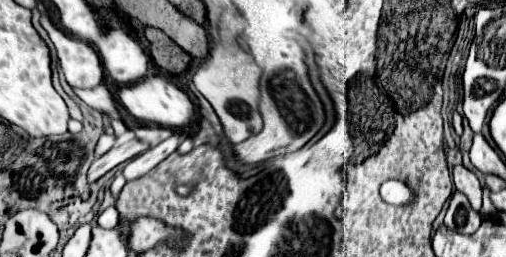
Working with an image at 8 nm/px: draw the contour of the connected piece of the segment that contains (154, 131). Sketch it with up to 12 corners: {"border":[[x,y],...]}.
{"border":[[136,126],[138,140],[156,146],[172,130],[162,126]]}

